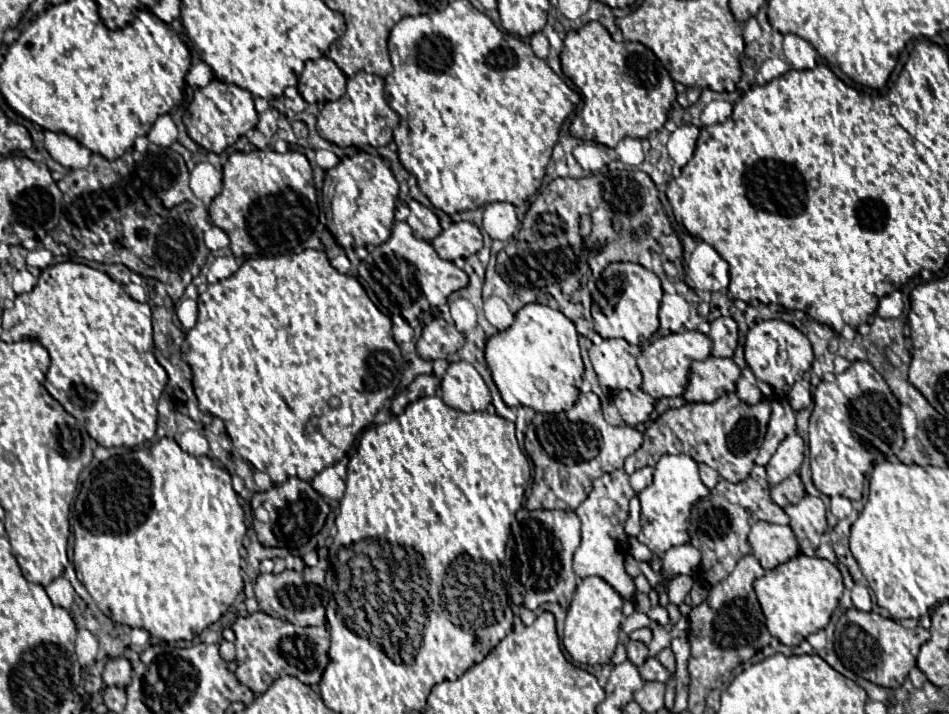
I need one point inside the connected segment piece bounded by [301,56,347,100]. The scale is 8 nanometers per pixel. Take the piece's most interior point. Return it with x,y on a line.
325,70

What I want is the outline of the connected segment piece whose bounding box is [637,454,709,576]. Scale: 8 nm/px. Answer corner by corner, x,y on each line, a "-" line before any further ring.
665,454
655,466
653,484
637,494
641,502
641,532
637,540
651,550
651,568
663,576
663,554
671,546
689,542
689,514
691,508
709,496
709,488
701,482
697,462
687,454

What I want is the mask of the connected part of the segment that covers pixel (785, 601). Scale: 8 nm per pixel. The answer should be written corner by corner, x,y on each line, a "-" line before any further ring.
799,554
755,580
753,588
771,636
779,638
785,646
799,646
809,634
815,634
829,624
829,618
843,594
843,576
835,564

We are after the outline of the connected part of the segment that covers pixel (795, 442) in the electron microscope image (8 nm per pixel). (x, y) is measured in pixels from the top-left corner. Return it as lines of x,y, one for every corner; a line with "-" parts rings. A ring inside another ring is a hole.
799,434
787,436
779,444
779,448
773,454
773,458
769,460
769,464
765,466
767,482
771,486
775,486
775,484
783,482
785,478
789,478
793,472
797,472
799,466
803,464
803,450
805,450
805,444

